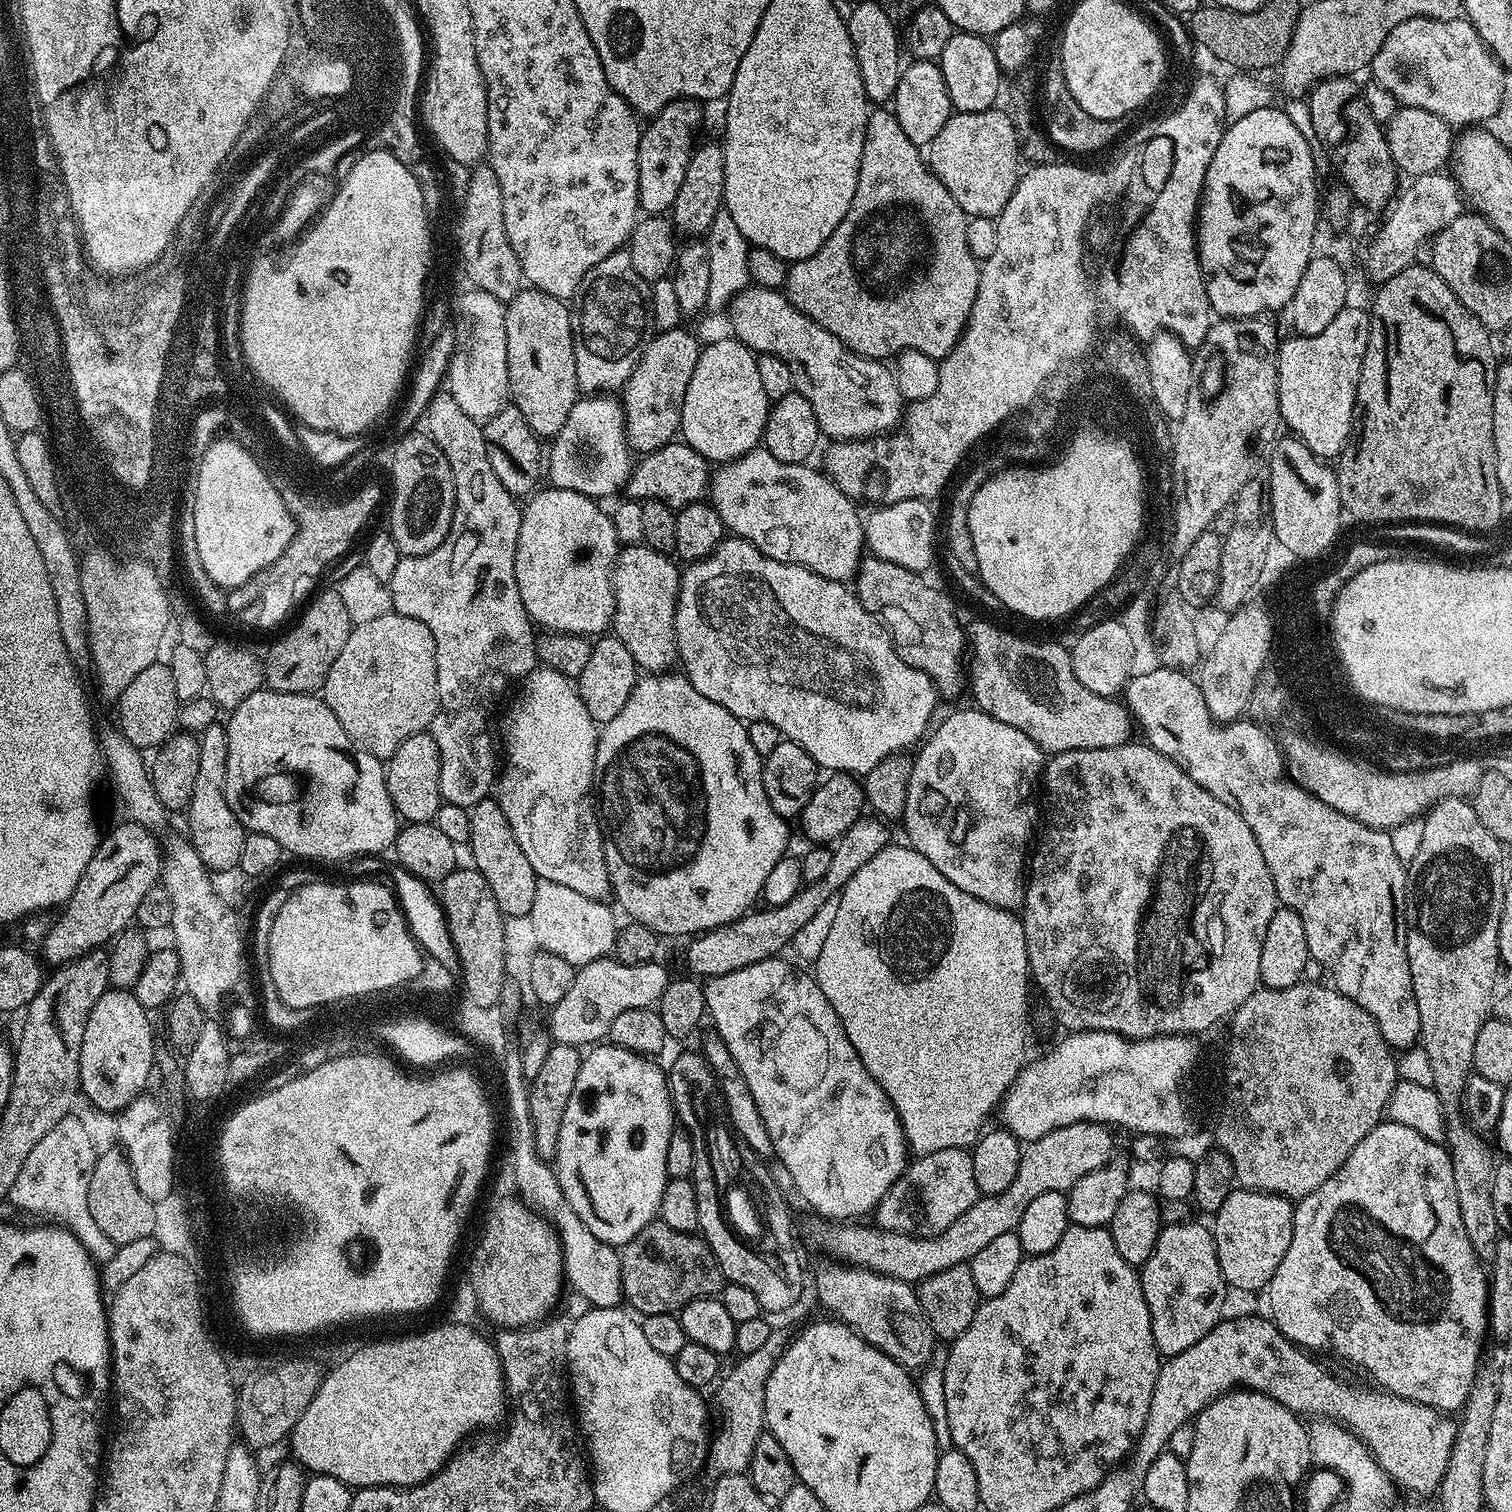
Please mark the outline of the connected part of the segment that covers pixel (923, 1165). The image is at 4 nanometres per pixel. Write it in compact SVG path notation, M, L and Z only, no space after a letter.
M947 1148L917 1155L904 1173L886 1190L880 1205L874 1209L875 1227L907 1236L936 1236L950 1222L966 1214L980 1196L974 1182L974 1162L967 1148Z

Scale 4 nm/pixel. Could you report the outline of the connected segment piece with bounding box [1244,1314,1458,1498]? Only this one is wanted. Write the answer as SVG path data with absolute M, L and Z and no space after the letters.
M1244 1314L1244 1360L1256 1360L1254 1392L1264 1392L1274 1398L1274 1402L1282 1402L1282 1406L1305 1417L1343 1424L1367 1446L1378 1466L1382 1466L1401 1489L1409 1488L1420 1498L1428 1498L1424 1496L1431 1492L1433 1495L1446 1474L1446 1462L1450 1462L1457 1421L1451 1415L1393 1396L1391 1392L1355 1388L1331 1376L1318 1361L1308 1356L1311 1355L1305 1349L1285 1338L1271 1319Z

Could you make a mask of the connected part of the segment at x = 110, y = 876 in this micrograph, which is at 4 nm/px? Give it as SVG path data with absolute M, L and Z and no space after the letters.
M123 823L101 839L74 894L63 905L61 912L64 913L51 921L42 941L45 965L68 964L87 952L110 945L120 932L135 921L138 902L142 902L146 890L157 887L162 867L162 844L156 841L159 840L157 833L140 824Z

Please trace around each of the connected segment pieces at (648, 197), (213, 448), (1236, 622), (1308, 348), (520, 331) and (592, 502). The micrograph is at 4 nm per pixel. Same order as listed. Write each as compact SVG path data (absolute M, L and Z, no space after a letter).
M675 100L656 113L651 122L643 125L638 146L638 186L640 206L645 213L664 214L671 209L678 186L682 186L682 178L686 178L692 150L698 143L696 131L704 120L700 108L703 107L699 100Z
M217 438L205 450L196 480L194 526L190 530L194 541L194 556L202 560L206 574L221 590L234 589L269 567L286 550L291 549L297 532L286 502L263 472L262 466L243 445L231 438Z
M1256 602L1248 603L1243 609L1239 615L1227 617L1224 623L1228 631L1220 632L1220 642L1207 651L1206 659L1198 668L1198 683L1202 698L1206 698L1206 708L1221 724L1231 724L1249 711L1256 680L1274 652L1271 614Z
M1346 306L1322 330L1322 334L1302 336L1289 335L1289 340L1281 339L1276 350L1276 373L1278 374L1278 402L1283 427L1291 435L1297 436L1315 456L1336 458L1345 448L1349 447L1350 437L1354 431L1356 419L1356 391L1358 378L1362 370L1362 358L1366 354L1366 346L1370 338L1372 322L1367 311Z
M524 286L513 300L507 301L504 313L511 403L526 418L526 426L534 430L537 438L554 438L566 426L566 418L570 418L570 410L578 399L569 305L542 290Z
M544 486L527 497L520 514L520 525L518 526L518 540L516 542L516 561L514 562L514 574L518 582L518 594L522 598L522 606L526 606L528 616L533 625L549 632L564 632L567 636L582 636L585 638L596 638L609 631L612 615L616 609L616 594L612 590L612 569L616 566L616 553L622 545L616 536L614 522L607 511L599 508L597 501L586 494L578 494L574 490L565 488L553 488Z

